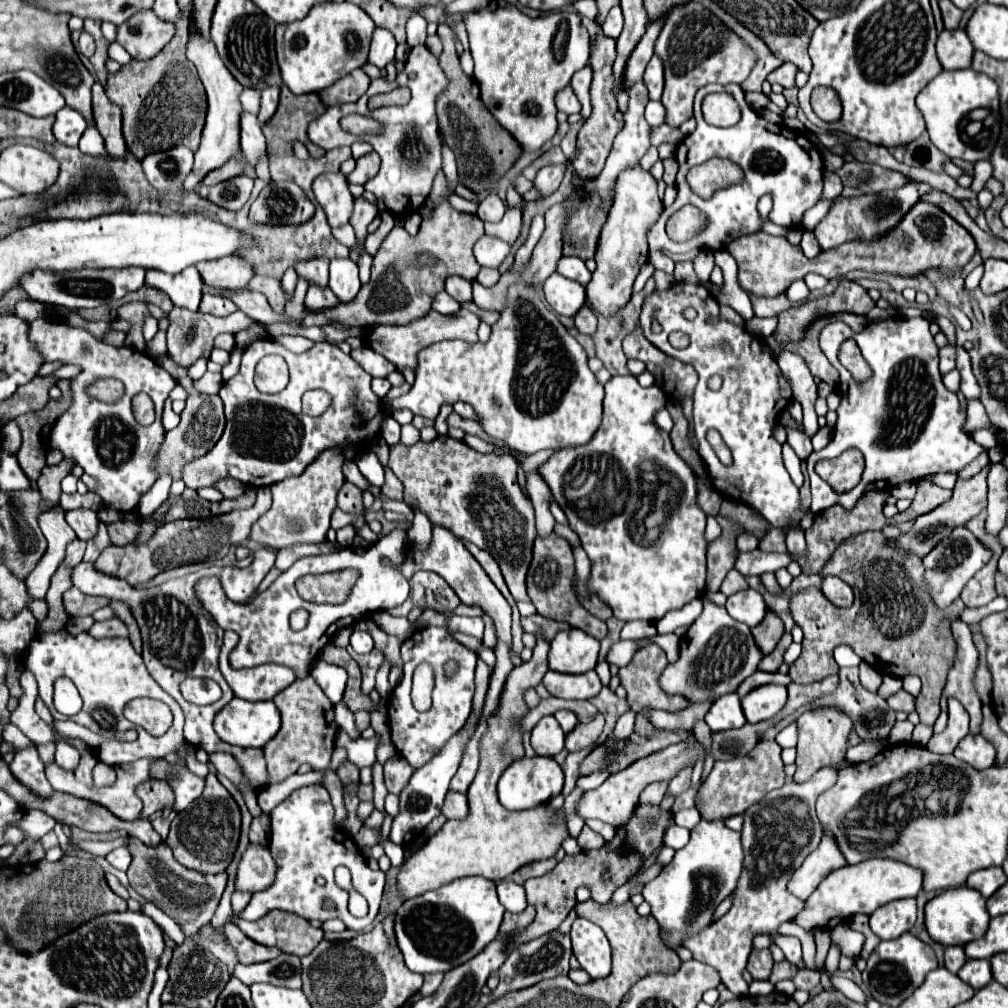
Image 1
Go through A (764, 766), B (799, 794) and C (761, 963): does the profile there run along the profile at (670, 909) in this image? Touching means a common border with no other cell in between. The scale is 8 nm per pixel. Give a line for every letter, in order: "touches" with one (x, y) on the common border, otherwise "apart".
A: touches (712, 820)
B: touches (742, 863)
C: apart

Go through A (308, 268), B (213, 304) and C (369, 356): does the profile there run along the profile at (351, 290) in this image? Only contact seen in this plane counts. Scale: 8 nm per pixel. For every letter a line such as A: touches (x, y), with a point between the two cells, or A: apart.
A: touches (329, 272)
B: apart
C: apart

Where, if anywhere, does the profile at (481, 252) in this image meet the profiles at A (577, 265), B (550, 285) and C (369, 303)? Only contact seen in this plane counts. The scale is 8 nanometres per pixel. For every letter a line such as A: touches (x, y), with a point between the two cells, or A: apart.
A: apart
B: apart
C: touches (474, 253)

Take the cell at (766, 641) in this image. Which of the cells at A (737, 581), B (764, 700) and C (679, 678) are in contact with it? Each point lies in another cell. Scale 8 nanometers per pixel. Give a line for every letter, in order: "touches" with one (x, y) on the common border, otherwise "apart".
A: apart
B: apart
C: touches (755, 642)

